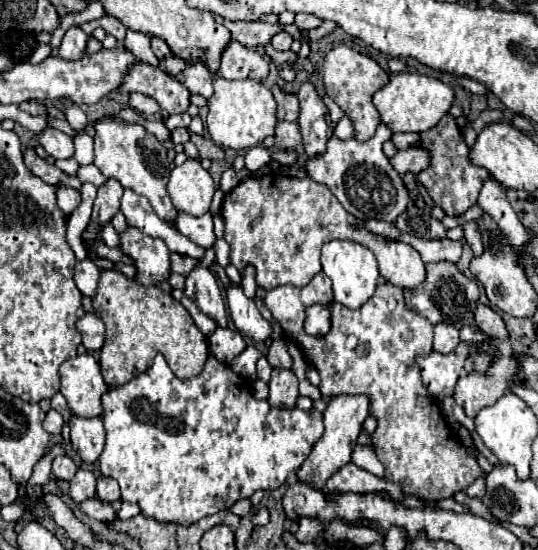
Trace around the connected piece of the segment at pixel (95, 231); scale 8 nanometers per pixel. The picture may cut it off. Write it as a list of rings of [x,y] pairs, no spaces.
[[[108,180],[104,186],[98,188],[98,196],[94,200],[90,222],[88,222],[86,230],[82,232],[82,242],[88,250],[94,242],[100,242],[100,232],[102,232],[104,224],[108,224],[114,218],[114,214],[118,212],[122,192],[124,192],[124,188],[116,180]]]

